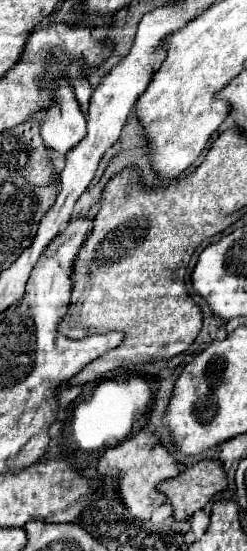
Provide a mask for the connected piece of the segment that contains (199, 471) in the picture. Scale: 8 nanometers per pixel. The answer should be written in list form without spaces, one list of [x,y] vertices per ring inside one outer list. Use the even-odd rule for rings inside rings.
[[[205,458],[193,468],[181,472],[167,482],[161,482],[157,490],[167,496],[173,506],[173,518],[177,522],[189,520],[197,510],[227,486],[227,476],[215,458]]]

